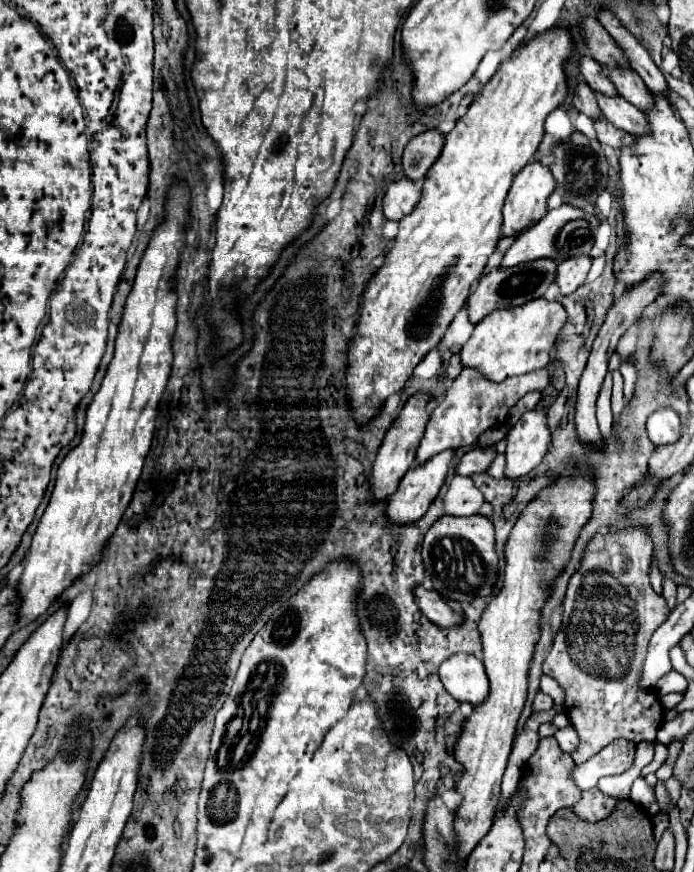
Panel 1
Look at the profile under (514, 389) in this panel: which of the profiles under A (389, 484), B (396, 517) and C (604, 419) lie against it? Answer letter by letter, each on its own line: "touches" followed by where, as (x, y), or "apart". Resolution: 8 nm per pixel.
A: touches (420, 440)
B: touches (434, 456)
C: apart

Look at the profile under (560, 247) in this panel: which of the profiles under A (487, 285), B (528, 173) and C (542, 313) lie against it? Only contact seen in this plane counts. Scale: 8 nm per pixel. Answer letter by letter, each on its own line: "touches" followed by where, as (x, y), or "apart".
A: touches (527, 262)
B: touches (533, 225)
C: apart

